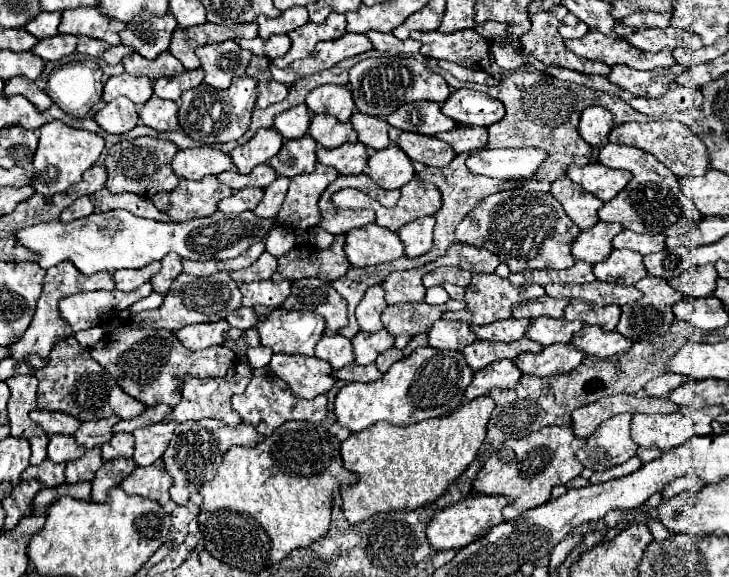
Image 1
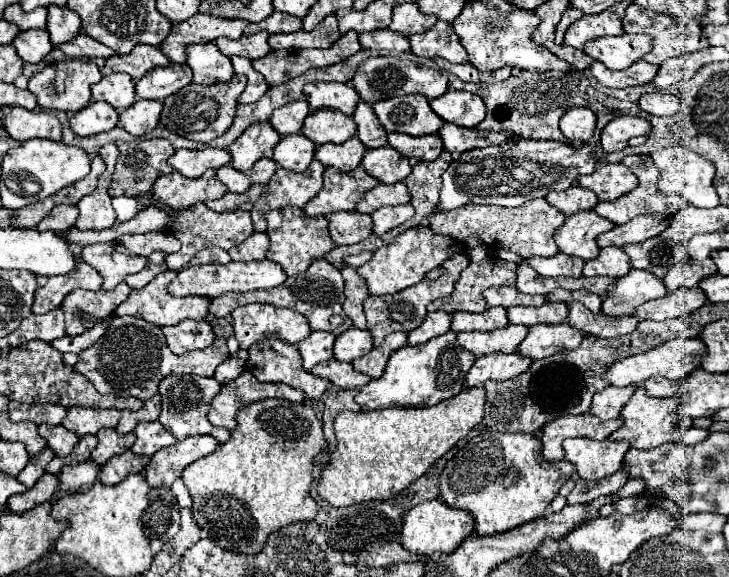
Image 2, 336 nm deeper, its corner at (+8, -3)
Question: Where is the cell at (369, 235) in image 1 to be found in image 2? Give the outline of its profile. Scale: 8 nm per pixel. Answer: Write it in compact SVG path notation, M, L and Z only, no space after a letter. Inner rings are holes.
M336 212L328 216L330 236L336 244L356 244L372 234L370 214L360 212Z

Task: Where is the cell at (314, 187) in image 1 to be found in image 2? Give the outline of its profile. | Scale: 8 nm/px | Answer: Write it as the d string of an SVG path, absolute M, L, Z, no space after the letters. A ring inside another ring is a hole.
M312 160L308 170L304 172L290 172L290 170L278 168L268 182L268 194L260 198L260 202L256 202L256 206L250 210L254 230L266 232L264 212L268 210L284 208L284 206L302 208L322 188L322 172L324 172L324 166L318 160Z

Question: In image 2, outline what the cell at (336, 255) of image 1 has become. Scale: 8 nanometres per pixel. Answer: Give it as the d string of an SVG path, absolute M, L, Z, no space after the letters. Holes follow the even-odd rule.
M286 206L280 210L272 210L266 214L270 236L270 248L268 248L268 260L278 262L288 276L294 276L298 272L306 272L314 258L322 258L326 252L334 248L334 242L328 232L328 220L326 218L308 218L302 208Z

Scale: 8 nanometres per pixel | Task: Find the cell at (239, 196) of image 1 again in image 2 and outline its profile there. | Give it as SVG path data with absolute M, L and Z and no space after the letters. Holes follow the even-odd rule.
M256 184L252 188L248 188L246 192L242 194L232 194L232 192L226 192L224 198L220 200L212 200L212 202L206 202L206 206L210 210L216 210L216 212L232 212L232 210L252 210L254 202L268 190L268 186L262 186L262 184Z

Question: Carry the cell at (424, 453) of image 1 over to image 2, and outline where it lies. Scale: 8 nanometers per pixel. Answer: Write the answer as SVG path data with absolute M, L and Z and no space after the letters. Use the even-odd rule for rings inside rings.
M478 386L426 408L338 412L334 418L336 450L330 452L328 464L320 464L320 498L336 508L344 508L364 500L390 500L398 496L484 418L484 404L486 394Z

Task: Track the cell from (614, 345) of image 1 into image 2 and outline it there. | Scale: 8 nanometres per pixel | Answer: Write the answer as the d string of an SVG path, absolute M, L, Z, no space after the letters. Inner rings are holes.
M570 302L568 306L568 324L578 328L582 334L594 334L598 338L614 338L622 334L634 332L638 318L622 316L622 318L608 318L606 314L592 314L588 308L584 308L582 302Z

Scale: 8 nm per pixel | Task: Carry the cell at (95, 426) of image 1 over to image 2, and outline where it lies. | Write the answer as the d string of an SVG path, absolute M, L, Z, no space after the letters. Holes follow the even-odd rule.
M68 408L68 414L64 416L62 426L78 436L96 434L100 428L116 428L120 420L120 410L108 408L108 410L96 410L96 408Z

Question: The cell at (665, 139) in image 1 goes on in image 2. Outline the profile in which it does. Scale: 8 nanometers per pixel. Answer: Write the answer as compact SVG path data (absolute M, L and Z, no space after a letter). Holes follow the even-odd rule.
M618 116L602 128L600 144L602 144L604 152L624 150L632 136L646 136L650 130L652 130L652 126L646 118Z

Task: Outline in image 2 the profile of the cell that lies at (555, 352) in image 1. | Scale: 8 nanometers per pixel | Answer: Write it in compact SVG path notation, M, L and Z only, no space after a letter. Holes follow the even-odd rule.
M568 322L562 324L540 324L532 326L528 336L518 346L522 356L528 356L532 360L540 360L546 356L552 356L560 350L570 350L580 346L582 342L580 330L572 330Z

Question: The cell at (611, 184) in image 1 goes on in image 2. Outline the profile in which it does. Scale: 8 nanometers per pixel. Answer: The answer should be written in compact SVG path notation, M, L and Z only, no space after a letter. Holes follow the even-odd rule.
M600 164L596 174L580 176L578 184L592 190L600 200L616 200L638 186L638 178L624 164Z

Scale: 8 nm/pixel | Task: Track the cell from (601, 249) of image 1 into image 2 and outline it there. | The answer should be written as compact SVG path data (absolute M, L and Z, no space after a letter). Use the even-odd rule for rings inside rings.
M580 210L580 214L572 214L566 222L556 230L554 240L560 252L570 256L580 256L582 260L596 258L600 248L596 244L598 234L612 230L614 224L600 218L594 210Z

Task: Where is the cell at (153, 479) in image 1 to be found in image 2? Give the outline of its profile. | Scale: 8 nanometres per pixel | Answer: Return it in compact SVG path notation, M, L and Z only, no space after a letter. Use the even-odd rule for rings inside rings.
M124 452L116 458L110 458L102 468L100 468L100 474L98 474L98 480L102 484L118 484L122 482L128 474L136 474L136 472L142 472L148 464L148 456L138 456L134 452Z

